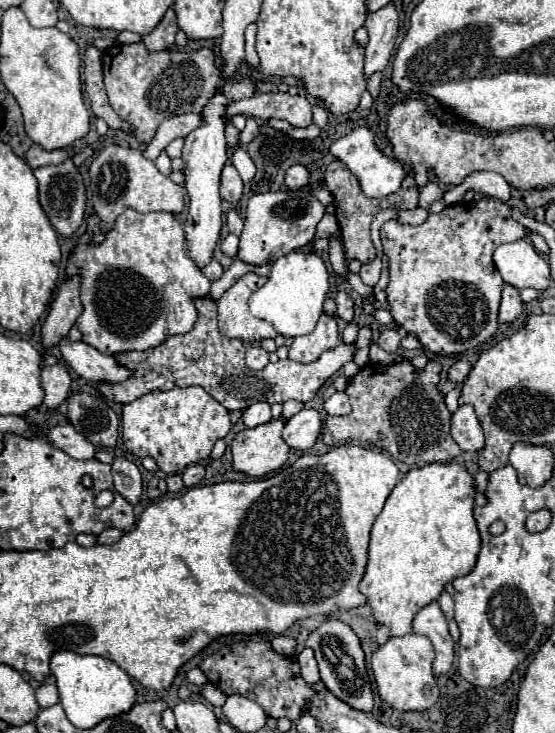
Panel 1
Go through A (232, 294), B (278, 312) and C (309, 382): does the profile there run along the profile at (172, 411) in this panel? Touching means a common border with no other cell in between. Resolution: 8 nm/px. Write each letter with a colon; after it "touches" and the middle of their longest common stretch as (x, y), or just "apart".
A: apart
B: apart
C: touches (182, 387)

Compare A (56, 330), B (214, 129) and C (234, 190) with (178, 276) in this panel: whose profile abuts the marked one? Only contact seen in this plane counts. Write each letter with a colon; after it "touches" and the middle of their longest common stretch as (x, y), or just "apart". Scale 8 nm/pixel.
A: touches (79, 294)
B: touches (187, 251)
C: apart

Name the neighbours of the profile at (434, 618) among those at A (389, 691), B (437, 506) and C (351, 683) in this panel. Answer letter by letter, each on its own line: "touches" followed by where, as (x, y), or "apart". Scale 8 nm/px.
A: touches (433, 648)
B: touches (418, 611)
C: apart

